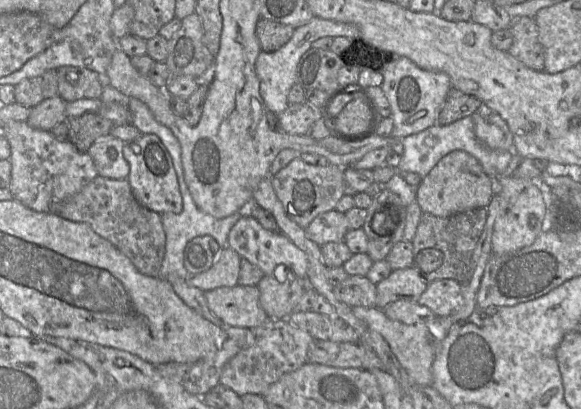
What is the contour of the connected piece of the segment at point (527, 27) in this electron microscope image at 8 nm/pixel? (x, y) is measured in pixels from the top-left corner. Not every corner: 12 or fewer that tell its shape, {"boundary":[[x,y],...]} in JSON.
{"boundary":[[513,17],[507,52],[544,71],[545,52],[534,18]]}

